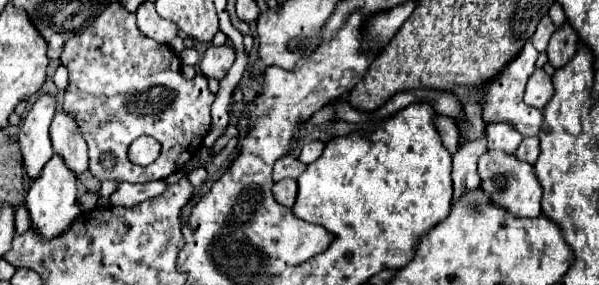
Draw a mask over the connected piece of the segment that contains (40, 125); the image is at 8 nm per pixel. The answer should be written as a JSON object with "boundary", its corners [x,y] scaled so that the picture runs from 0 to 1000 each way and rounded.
{"boundary":[[[68,330],[65,351],[45,393],[32,463],[38,575],[45,611],[55,625],[65,618],[72,575],[88,547],[82,442],[92,407],[92,379],[95,379],[95,344],[85,330]]]}

